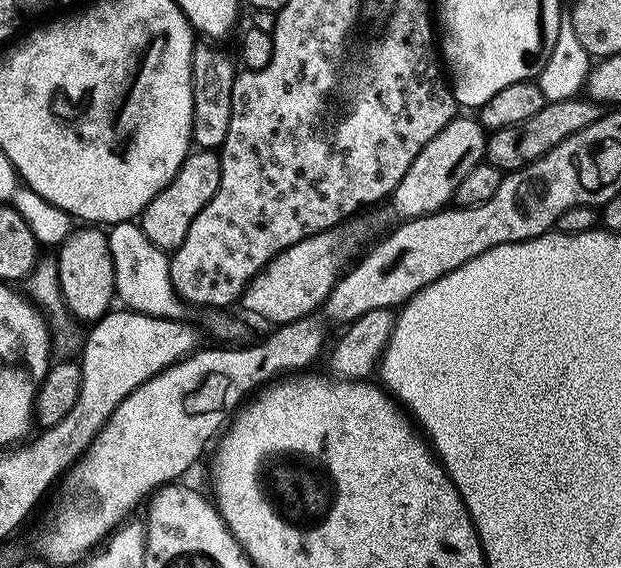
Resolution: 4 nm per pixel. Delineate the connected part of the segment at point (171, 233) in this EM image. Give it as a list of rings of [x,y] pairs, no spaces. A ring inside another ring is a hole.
[[[195,150],[189,154],[174,179],[158,193],[147,205],[140,216],[140,226],[144,234],[156,246],[171,251],[185,238],[190,223],[217,193],[221,182],[221,161],[219,154],[213,150]]]

